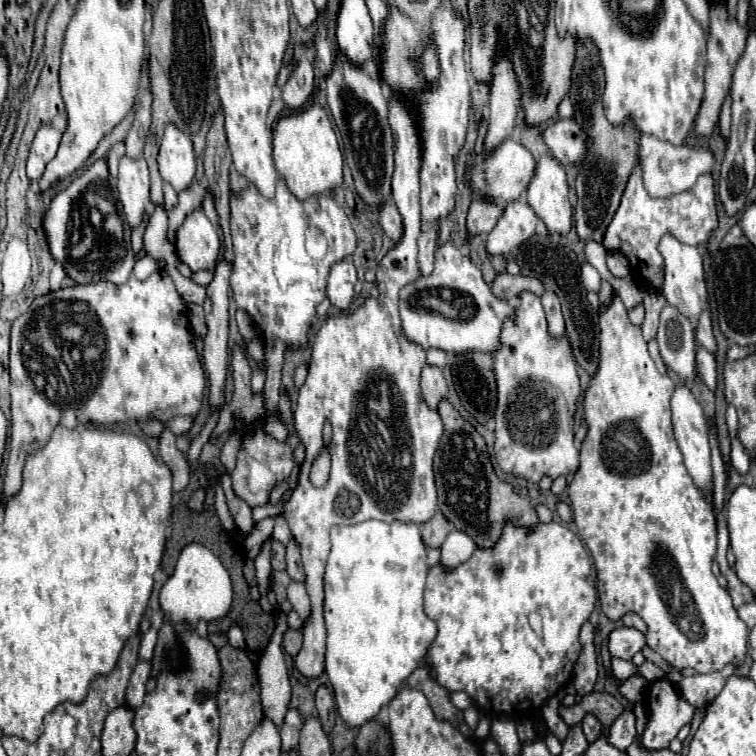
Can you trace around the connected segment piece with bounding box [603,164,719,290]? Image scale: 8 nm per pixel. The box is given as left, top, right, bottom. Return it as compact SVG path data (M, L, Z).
M637 164L629 176L621 204L603 234L603 246L609 252L611 250L621 252L629 260L633 276L639 280L639 272L641 272L643 280L647 280L651 288L659 290L663 284L663 256L659 254L657 246L663 234L671 234L679 242L685 242L689 246L707 246L717 226L719 226L717 196L715 196L715 180L711 172L701 174L695 186L689 188L687 192L673 194L669 198L651 198L643 186L641 164Z

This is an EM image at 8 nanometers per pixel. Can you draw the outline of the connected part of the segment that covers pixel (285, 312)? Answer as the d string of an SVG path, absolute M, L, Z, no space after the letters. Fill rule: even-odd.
M279 180L273 200L263 198L249 184L239 196L231 194L231 236L235 254L231 290L237 306L253 318L267 344L281 340L293 350L307 346L307 332L315 308L325 298L331 266L349 258L357 248L357 236L345 210L329 194L297 200L285 180ZM311 228L317 228L327 240L327 254L321 260L311 258L305 246Z

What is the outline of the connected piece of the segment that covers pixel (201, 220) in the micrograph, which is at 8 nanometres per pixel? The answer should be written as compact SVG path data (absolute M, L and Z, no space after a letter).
M193 210L181 228L177 230L177 256L191 270L213 270L221 252L221 240L217 230L203 214L203 210Z

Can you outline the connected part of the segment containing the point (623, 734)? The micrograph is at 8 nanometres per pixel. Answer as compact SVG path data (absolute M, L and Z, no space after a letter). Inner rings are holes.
M625 710L609 728L609 742L619 748L619 750L627 750L627 746L631 746L631 742L635 740L637 732L635 732L635 714L633 710Z

